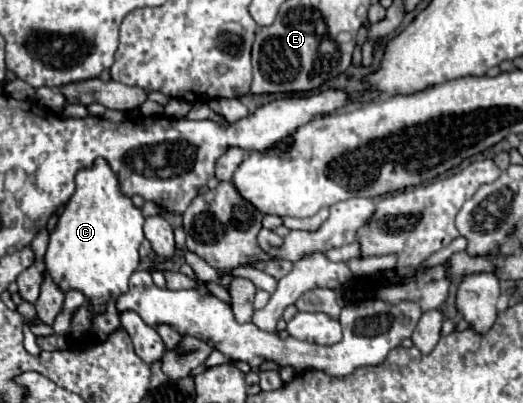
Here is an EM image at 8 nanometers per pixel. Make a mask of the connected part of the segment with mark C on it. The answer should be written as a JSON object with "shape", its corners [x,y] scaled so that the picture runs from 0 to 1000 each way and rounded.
{"shape":[[[184,392],[176,417],[153,417],[145,471],[122,511],[84,635],[88,670],[122,720],[153,720],[184,774],[195,774],[210,739],[245,720],[245,690],[264,665],[264,610],[275,596],[275,536],[233,481],[222,427],[199,392]]]}

